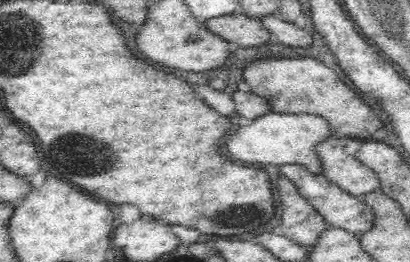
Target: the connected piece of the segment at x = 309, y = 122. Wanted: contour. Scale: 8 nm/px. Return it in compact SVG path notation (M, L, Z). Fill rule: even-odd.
M271 112L257 118L250 126L239 128L229 142L229 150L244 164L300 164L314 174L326 171L320 147L333 139L334 127L328 119L317 114L287 114Z

